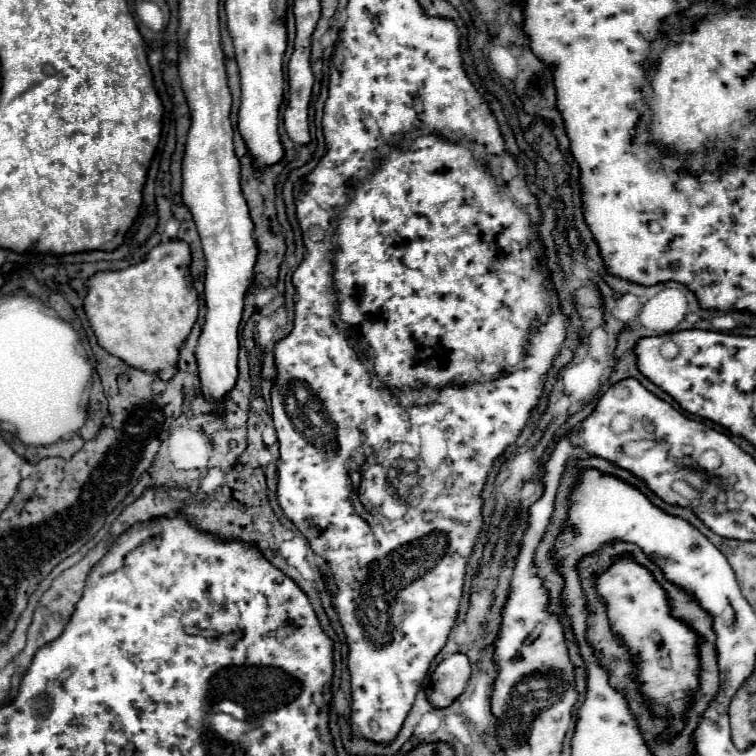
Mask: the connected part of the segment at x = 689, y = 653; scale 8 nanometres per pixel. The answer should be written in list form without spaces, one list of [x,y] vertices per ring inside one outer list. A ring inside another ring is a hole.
[[[621,559],[597,577],[597,591],[607,605],[613,631],[635,655],[637,677],[643,683],[641,691],[649,699],[651,709],[657,715],[671,717],[669,733],[683,729],[683,715],[689,707],[693,691],[699,687],[699,637],[681,621],[669,615],[665,591],[653,579],[653,575],[631,559]]]

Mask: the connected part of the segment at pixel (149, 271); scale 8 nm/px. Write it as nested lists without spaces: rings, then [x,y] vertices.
[[[169,239],[169,241],[161,241],[139,263],[129,265],[127,269],[97,271],[95,275],[91,275],[85,283],[87,287],[85,313],[97,337],[97,343],[105,351],[109,351],[111,355],[123,359],[125,363],[133,367],[139,367],[145,371],[157,371],[161,373],[161,379],[165,381],[171,379],[177,371],[175,363],[177,363],[179,347],[187,339],[191,327],[195,325],[197,309],[199,309],[199,299],[193,287],[189,265],[191,265],[189,245],[181,239]]]

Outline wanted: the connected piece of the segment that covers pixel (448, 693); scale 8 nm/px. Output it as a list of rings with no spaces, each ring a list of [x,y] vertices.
[[[453,653],[443,659],[431,675],[431,687],[427,691],[431,705],[445,709],[449,707],[465,689],[471,677],[469,657],[463,653]]]

